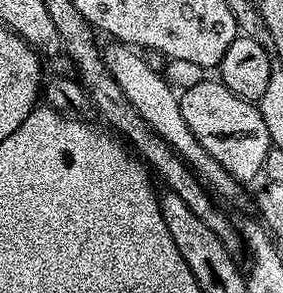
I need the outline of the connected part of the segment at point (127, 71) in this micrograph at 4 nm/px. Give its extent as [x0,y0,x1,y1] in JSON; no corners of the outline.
[103,40,242,198]

